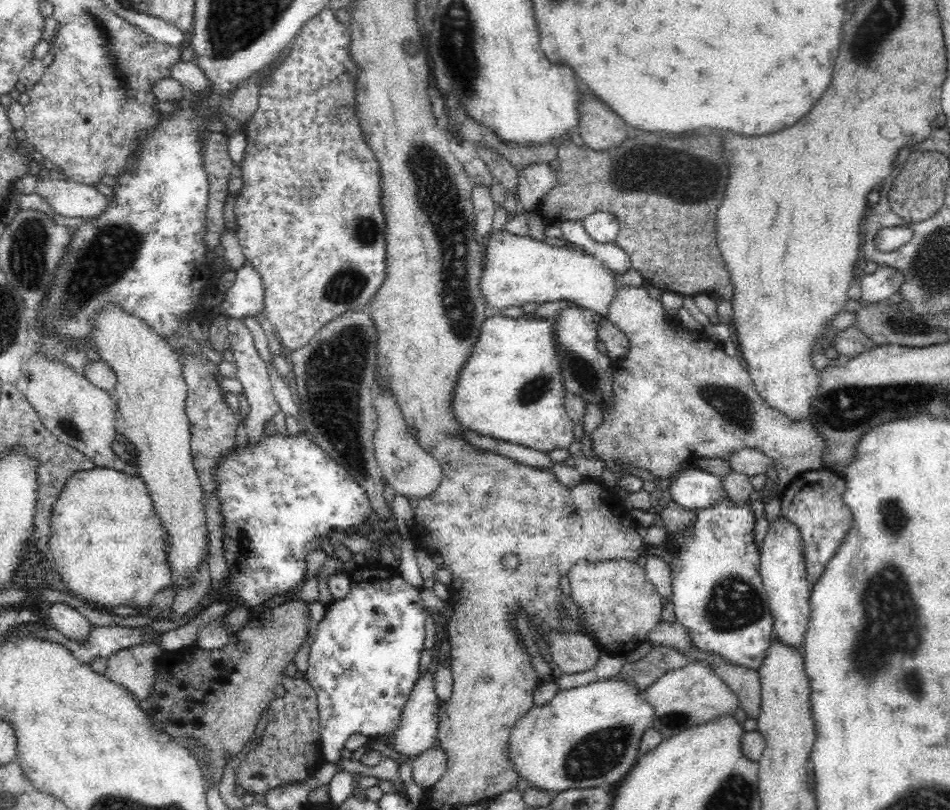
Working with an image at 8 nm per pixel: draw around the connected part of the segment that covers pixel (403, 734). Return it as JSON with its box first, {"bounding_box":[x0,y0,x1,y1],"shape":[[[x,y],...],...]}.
{"bounding_box":[393,670,442,757],"shape":[[[424,670],[412,689],[401,712],[401,725],[393,734],[393,744],[400,756],[418,757],[424,751],[437,746],[439,729],[439,706],[442,704],[434,688],[435,672]]]}

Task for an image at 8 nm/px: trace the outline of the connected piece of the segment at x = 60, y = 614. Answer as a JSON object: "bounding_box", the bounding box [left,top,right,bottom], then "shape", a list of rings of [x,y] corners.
{"bounding_box":[46,603,92,642],"shape":[[[66,603],[52,604],[48,608],[46,621],[74,642],[86,640],[92,625],[85,616]]]}

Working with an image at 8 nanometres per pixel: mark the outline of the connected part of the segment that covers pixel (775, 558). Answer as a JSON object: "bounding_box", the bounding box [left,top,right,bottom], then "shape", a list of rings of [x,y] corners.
{"bounding_box":[759,517,812,652],"shape":[[[778,517],[776,522],[769,524],[769,529],[762,544],[759,563],[761,581],[769,598],[770,612],[773,618],[773,638],[776,641],[803,652],[805,634],[810,620],[809,598],[812,585],[806,579],[804,561],[804,541],[796,527]]]}

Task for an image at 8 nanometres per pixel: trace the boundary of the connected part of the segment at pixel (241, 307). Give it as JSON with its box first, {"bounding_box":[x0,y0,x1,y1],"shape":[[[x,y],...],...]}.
{"bounding_box":[220,259,264,320],"shape":[[[247,259],[235,270],[236,280],[224,293],[220,315],[228,320],[240,320],[264,311],[264,288],[256,267]]]}

